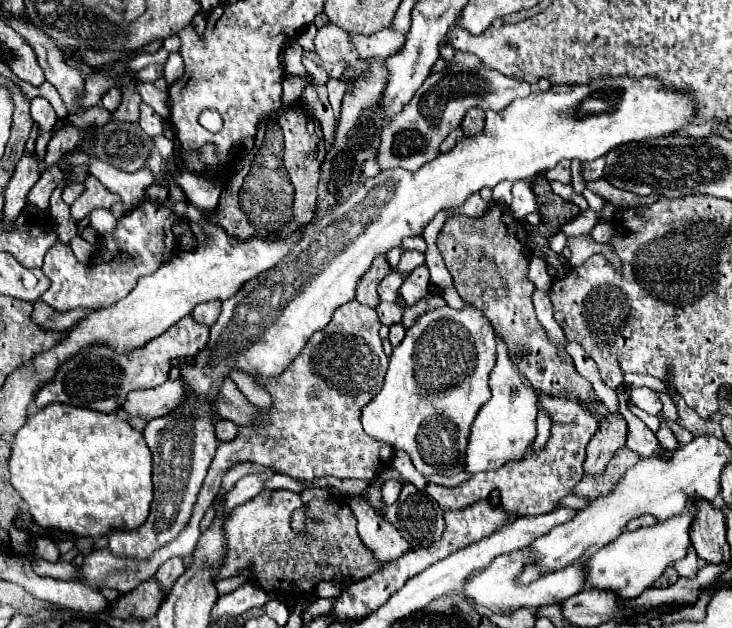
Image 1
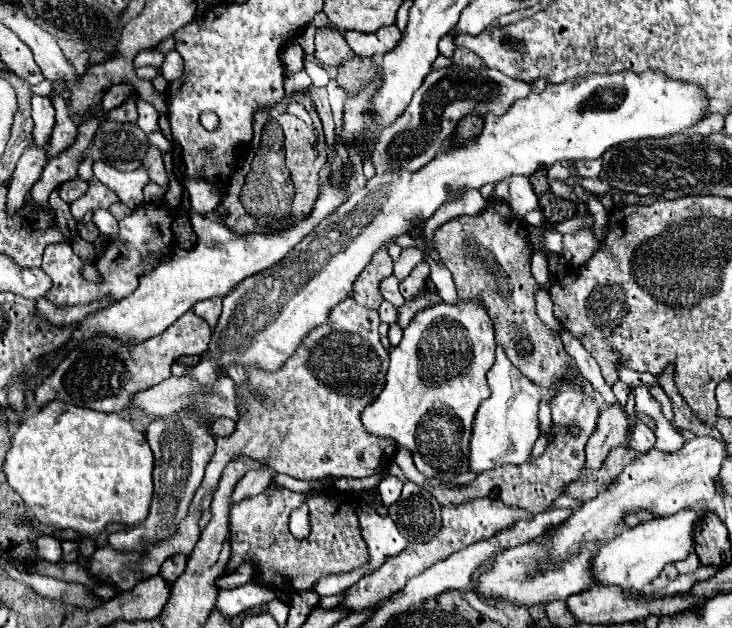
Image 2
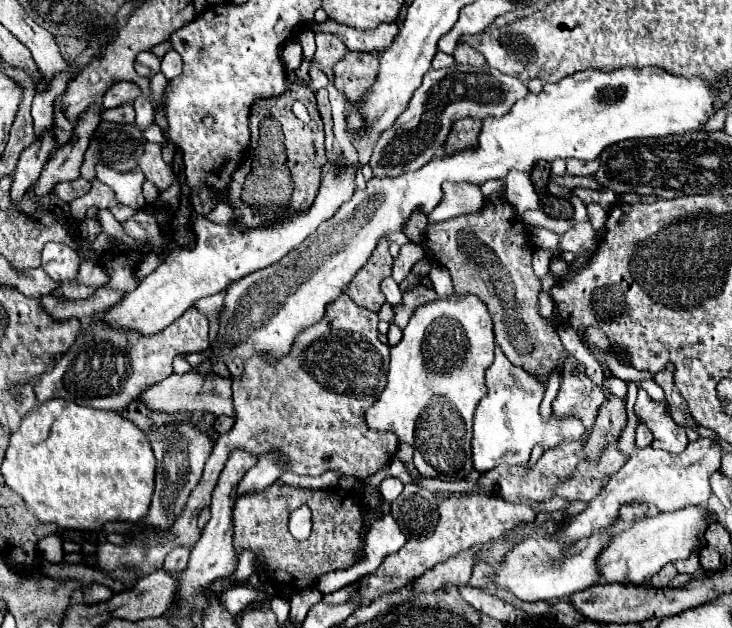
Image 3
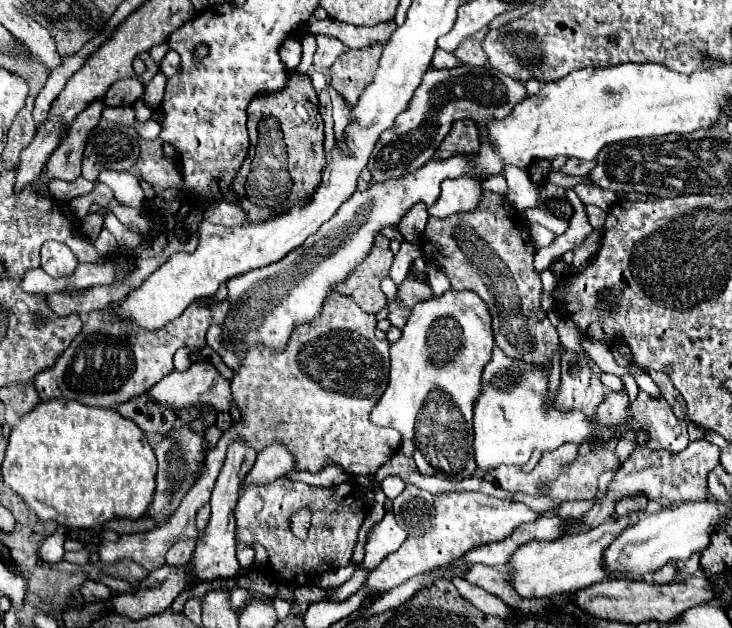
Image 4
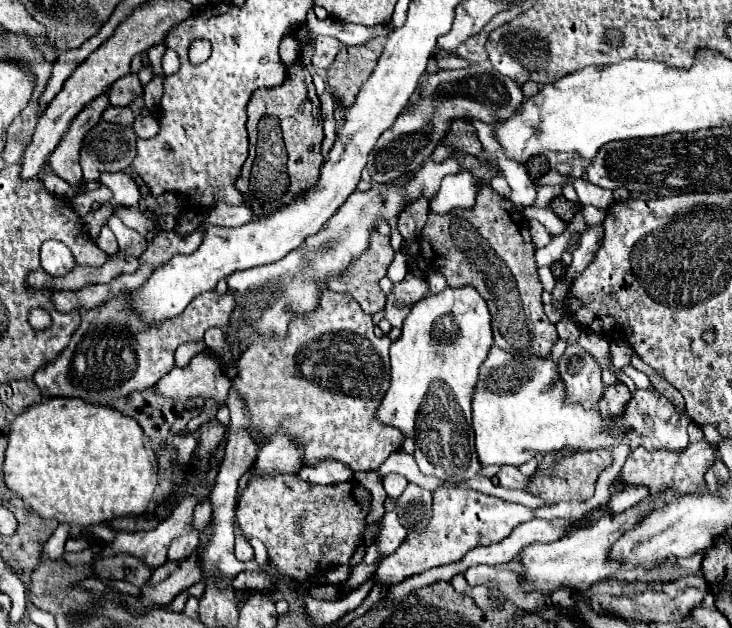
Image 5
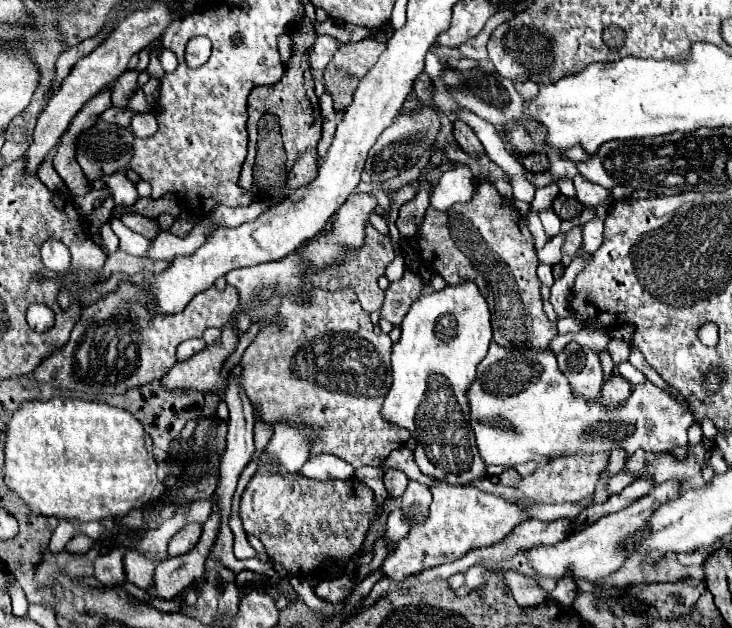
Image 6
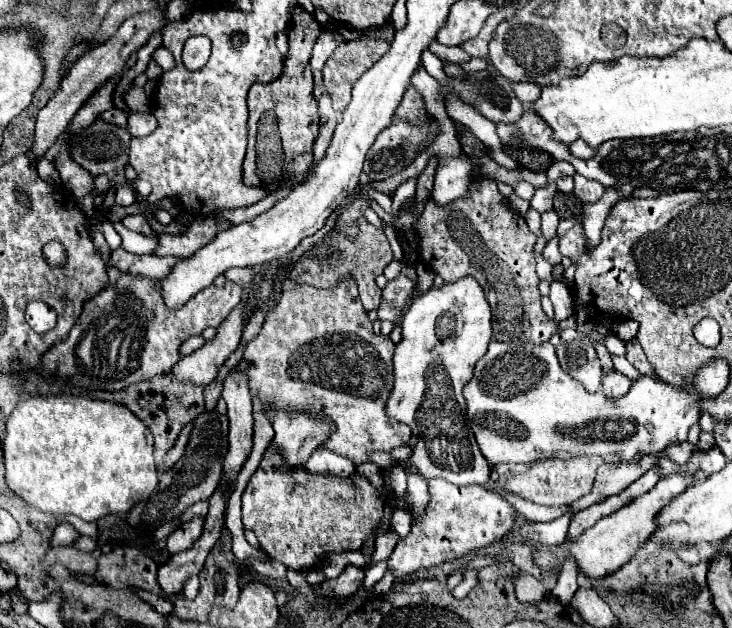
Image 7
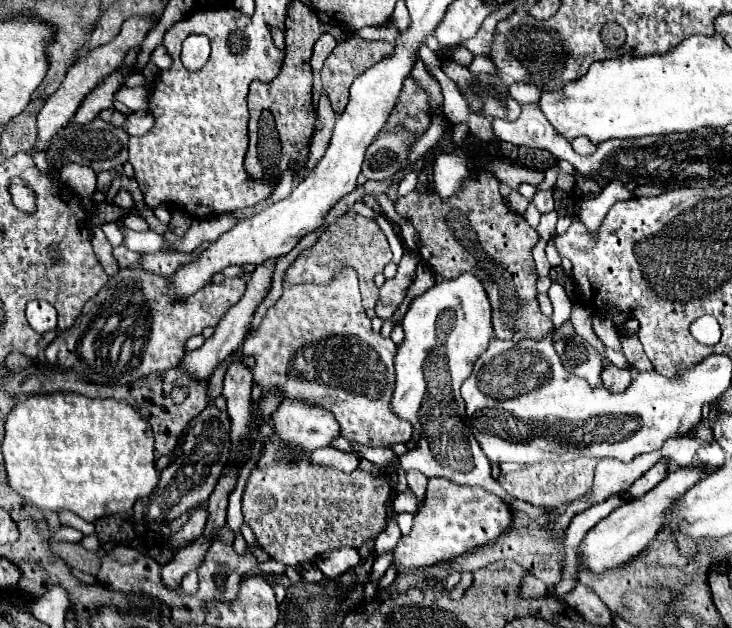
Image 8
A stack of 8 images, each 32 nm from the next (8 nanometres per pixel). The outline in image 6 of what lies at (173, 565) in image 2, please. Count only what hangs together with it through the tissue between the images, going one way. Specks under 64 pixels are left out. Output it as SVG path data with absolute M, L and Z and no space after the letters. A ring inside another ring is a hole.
M186 524L184 530L172 536L172 540L168 542L168 556L180 556L184 552L190 552L196 546L200 534L202 534L200 524Z

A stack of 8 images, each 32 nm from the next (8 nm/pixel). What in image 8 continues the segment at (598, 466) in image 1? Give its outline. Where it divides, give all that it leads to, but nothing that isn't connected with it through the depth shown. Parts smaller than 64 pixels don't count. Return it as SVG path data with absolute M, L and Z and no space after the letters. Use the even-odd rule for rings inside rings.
M606 364L602 370L602 382L612 390L612 392L622 392L628 388L632 382L636 368L618 368L616 364Z

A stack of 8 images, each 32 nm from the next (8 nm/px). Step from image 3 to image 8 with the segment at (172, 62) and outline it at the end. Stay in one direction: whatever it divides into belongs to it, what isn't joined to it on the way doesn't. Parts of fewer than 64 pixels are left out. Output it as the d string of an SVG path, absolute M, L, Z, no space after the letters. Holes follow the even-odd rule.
M158 46L152 54L150 54L150 62L156 64L158 68L168 68L170 66L170 58L166 54L166 48L164 46Z

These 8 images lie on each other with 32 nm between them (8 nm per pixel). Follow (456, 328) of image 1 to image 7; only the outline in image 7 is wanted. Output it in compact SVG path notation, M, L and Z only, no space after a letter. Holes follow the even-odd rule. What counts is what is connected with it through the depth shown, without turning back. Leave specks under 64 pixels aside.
M464 276L452 284L442 284L440 288L432 286L428 292L416 296L408 308L408 312L402 316L402 342L396 344L394 352L394 390L388 398L386 410L392 418L408 424L412 428L412 434L418 438L412 456L408 460L410 466L414 466L420 474L426 478L446 478L452 484L468 486L488 486L496 494L500 494L512 504L519 514L523 514L528 520L535 522L550 522L570 511L570 505L543 506L524 500L518 496L506 493L501 486L490 480L490 464L484 460L474 434L468 426L466 418L466 400L462 396L462 386L472 378L474 364L486 354L488 342L492 338L492 324L490 324L490 306L488 300L480 288L480 284L472 276Z

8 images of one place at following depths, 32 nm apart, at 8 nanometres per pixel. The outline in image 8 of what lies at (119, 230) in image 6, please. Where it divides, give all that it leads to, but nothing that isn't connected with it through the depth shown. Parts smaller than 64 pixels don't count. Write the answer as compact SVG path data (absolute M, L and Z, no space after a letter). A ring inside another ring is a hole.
M124 230L124 244L126 248L132 248L134 252L158 252L168 246L164 234L156 234L152 230L146 232L136 232L136 230Z

